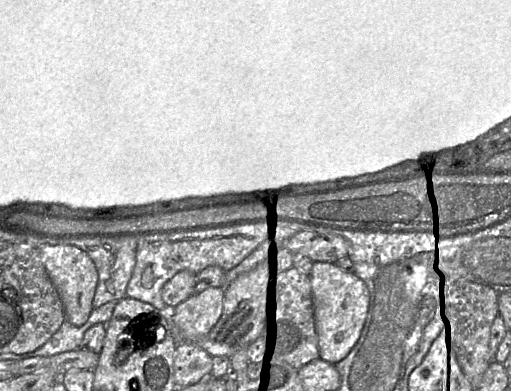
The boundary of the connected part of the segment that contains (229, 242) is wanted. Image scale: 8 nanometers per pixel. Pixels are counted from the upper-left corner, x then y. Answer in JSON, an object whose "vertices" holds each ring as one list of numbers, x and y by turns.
{"vertices":[[258,223,258,224,249,224,249,225,226,225,226,226,218,226,218,227,205,227,205,228,197,228,197,229,191,229,191,230,185,230,185,231,153,233,153,234,140,235,140,236,123,236,123,237,136,237,136,263,132,272,132,276,127,285,126,297,151,304,157,310,159,310,160,312,166,312,166,314,168,314,169,316,170,307,168,307,163,302,162,297,161,297,161,291,162,291,163,285,179,272,182,272,184,270,201,270,205,268,223,268,225,269,226,272,229,272,231,269,237,266,241,261,243,261,247,256,249,256,255,250,255,241,253,239,255,239,257,235,264,232,270,232,272,231,272,229,290,229,293,232,302,232,302,231,315,229,318,227,326,227,326,226,307,225,307,224,301,224,301,223]]}

